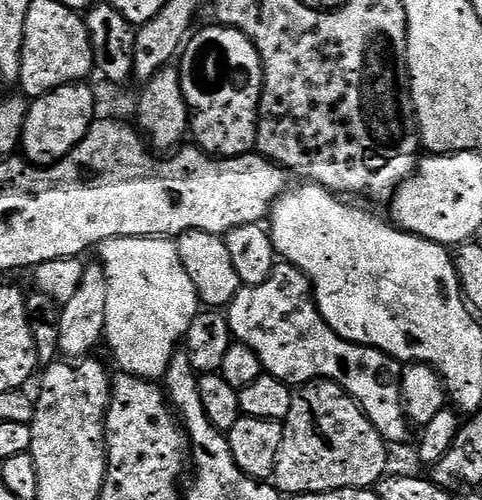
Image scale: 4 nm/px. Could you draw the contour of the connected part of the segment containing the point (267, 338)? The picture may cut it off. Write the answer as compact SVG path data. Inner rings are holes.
M287 262L277 263L266 282L241 287L239 294L228 304L226 315L233 337L239 343L250 346L254 354L258 354L267 375L283 380L289 386L299 386L319 379L335 380L360 404L360 409L368 415L370 422L385 442L395 446L407 438L410 421L404 415L404 373L401 361L386 354L381 348L369 348L367 344L355 344L339 336L316 309L312 281L301 268Z

